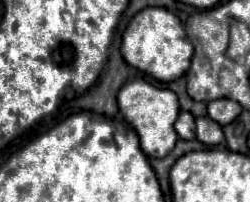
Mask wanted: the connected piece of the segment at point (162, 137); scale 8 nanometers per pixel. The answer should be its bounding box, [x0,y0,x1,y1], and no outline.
[117,79,179,159]

